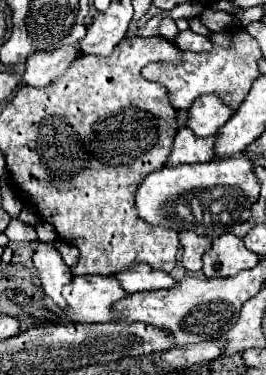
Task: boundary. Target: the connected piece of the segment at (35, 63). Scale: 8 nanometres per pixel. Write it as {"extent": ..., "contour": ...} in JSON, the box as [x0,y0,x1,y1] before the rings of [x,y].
{"extent":[23,42,83,88],"contour":[[[79,42],[63,46],[63,48],[55,48],[55,50],[33,52],[33,56],[27,58],[27,70],[23,74],[23,81],[27,86],[33,86],[33,88],[49,86],[81,54],[83,52],[79,48]]]}

